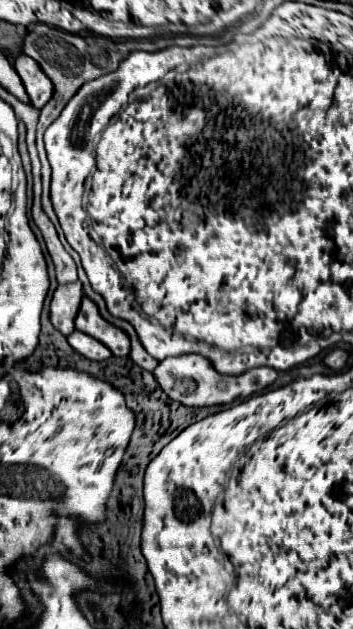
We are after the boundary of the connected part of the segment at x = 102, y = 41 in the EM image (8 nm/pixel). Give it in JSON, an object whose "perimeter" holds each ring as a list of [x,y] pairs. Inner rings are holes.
{"perimeter":[[[36,24],[28,36],[24,38],[24,48],[22,52],[28,54],[30,58],[34,58],[38,62],[38,66],[44,70],[44,74],[52,80],[54,84],[54,96],[48,100],[48,104],[40,110],[40,134],[44,134],[44,130],[60,116],[62,108],[66,106],[66,102],[76,94],[76,90],[88,82],[94,80],[102,74],[114,72],[120,64],[120,60],[124,60],[128,56],[128,52],[132,50],[162,50],[166,46],[194,46],[194,44],[204,44],[204,36],[166,36],[166,38],[152,38],[152,40],[112,40],[106,36],[98,36],[98,34],[70,34],[66,30],[48,26],[48,24]]]}

